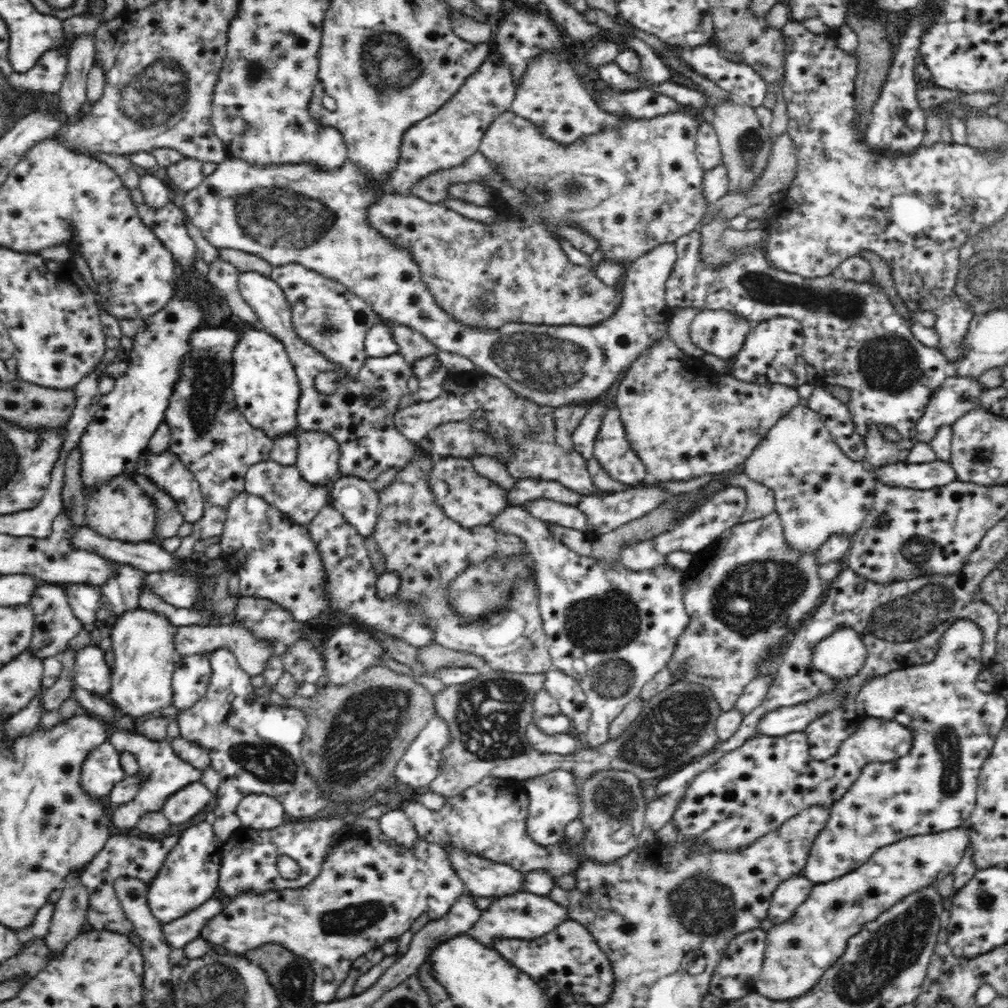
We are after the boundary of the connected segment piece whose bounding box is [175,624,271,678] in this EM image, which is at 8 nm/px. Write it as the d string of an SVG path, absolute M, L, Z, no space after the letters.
M192 625L178 627L175 634L176 658L186 658L186 656L196 656L201 654L208 656L216 650L228 650L237 659L240 668L250 675L250 678L263 674L267 661L271 658L271 650L258 641L250 631L236 627L236 625L216 625L202 626Z

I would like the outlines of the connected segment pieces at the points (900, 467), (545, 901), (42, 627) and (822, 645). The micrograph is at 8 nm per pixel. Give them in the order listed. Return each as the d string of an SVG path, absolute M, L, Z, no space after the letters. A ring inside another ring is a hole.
M936 459L929 463L896 463L877 468L874 477L880 482L905 486L916 490L932 490L946 486L957 479L952 464L946 460Z
M520 892L516 896L506 896L493 901L483 910L480 920L474 923L474 928L469 929L466 934L485 946L493 947L492 944L496 939L534 940L548 935L548 932L552 932L567 919L569 917L566 908L550 898L530 892Z
M39 584L34 588L30 602L27 604L32 607L32 613L35 616L35 628L32 628L32 640L28 651L42 662L48 658L59 657L67 648L68 642L82 630L83 624L74 616L70 608L64 585Z
M843 626L812 648L812 666L829 681L847 687L869 664L868 650L859 634Z

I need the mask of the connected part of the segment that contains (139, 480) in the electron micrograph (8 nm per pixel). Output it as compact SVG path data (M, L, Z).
M132 473L132 480L144 490L144 495L151 496L157 506L157 524L152 537L163 542L178 535L178 530L186 522L178 511L176 501L166 492L160 490L145 474Z

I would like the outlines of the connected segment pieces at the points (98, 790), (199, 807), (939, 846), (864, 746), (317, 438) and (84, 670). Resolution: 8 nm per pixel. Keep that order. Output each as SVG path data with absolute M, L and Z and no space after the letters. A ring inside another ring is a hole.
M106 741L84 759L80 768L80 787L88 795L106 796L124 777L120 753Z
M194 781L175 792L161 810L171 824L186 824L198 816L212 800L212 793L201 781Z
M963 826L929 835L904 837L879 848L868 862L853 872L824 884L815 884L808 899L796 908L792 919L776 924L766 933L756 993L778 1001L805 996L843 955L851 936L862 932L892 905L953 875L968 846L967 829Z
M886 719L861 720L858 730L842 742L834 757L828 760L816 760L810 756L810 747L804 731L796 731L784 736L753 736L737 749L716 761L708 770L701 772L686 788L682 800L678 800L672 814L672 823L677 832L688 840L696 840L698 846L717 852L740 852L740 849L752 846L766 833L778 828L788 819L811 806L831 806L858 780L862 769L872 763L885 764L908 754L912 748L912 731L904 725Z
M304 431L296 434L299 443L295 462L300 478L310 485L328 486L338 478L339 442L322 431Z
M96 645L80 649L75 655L73 682L94 695L104 696L111 688L110 669L105 654Z

